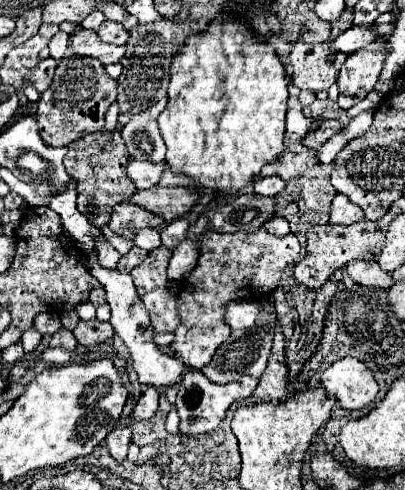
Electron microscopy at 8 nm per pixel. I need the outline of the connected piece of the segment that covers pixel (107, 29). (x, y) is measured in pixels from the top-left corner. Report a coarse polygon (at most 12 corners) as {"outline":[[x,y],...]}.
{"outline":[[121,24],[99,26],[97,34],[107,44],[125,44],[129,38]]}

